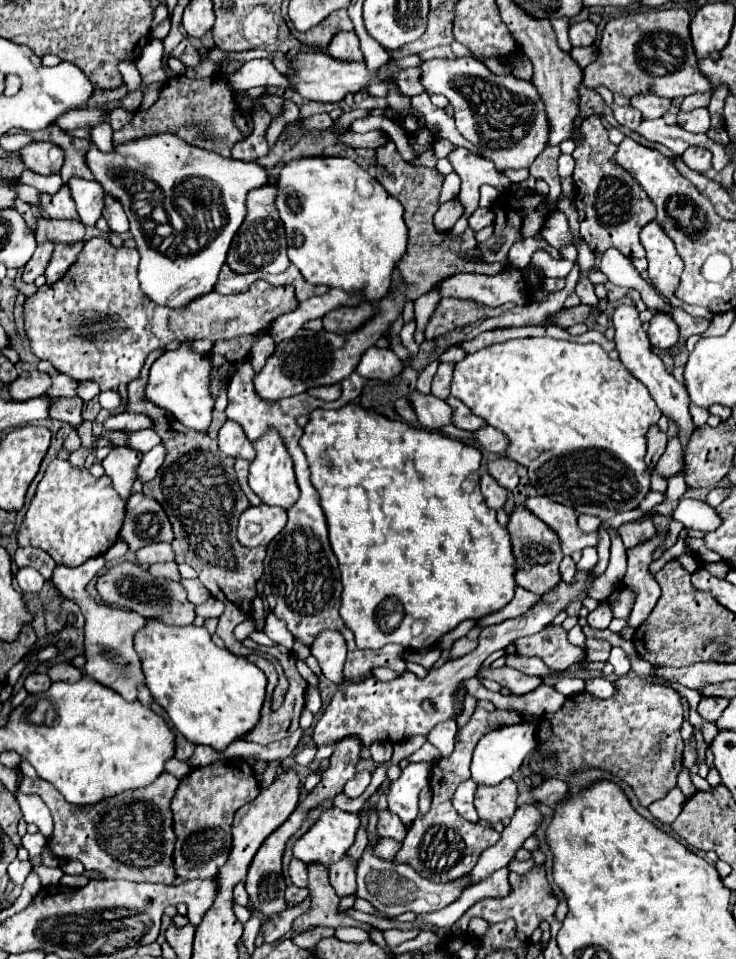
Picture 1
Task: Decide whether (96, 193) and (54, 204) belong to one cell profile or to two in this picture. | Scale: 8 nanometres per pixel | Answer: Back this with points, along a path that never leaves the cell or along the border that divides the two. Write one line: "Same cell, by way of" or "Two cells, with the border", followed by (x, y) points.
Two cells, with the border (68, 186), (72, 194), (72, 199), (74, 199), (74, 201), (76, 202), (76, 207), (81, 222)

